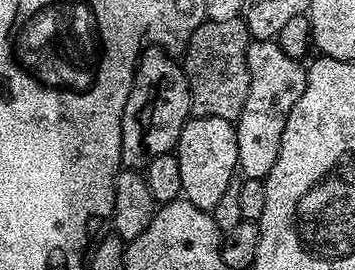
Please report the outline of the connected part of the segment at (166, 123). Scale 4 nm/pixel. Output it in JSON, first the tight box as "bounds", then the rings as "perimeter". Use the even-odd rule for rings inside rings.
{"bounds":[121,45,191,169],"perimeter":[[[156,45],[144,48],[133,78],[133,88],[121,122],[121,161],[126,168],[143,169],[155,157],[176,148],[181,131],[191,118],[189,79],[185,68],[172,54]]]}

